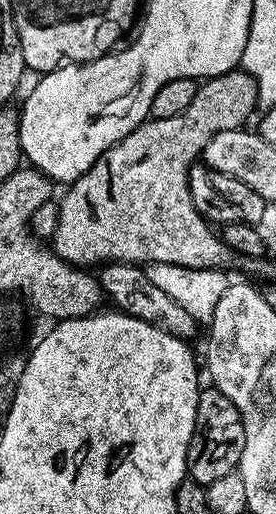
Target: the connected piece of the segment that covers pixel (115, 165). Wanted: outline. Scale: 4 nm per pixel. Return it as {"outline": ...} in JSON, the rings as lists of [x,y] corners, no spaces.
{"outline":[[[236,67],[230,69],[227,73],[206,78],[200,84],[197,95],[193,95],[193,103],[189,103],[189,107],[185,107],[185,111],[181,111],[181,115],[173,115],[173,119],[151,117],[137,126],[132,133],[125,135],[125,139],[121,139],[113,147],[106,149],[89,167],[89,171],[85,171],[85,175],[81,175],[76,181],[70,182],[66,186],[67,194],[58,202],[59,218],[57,219],[57,227],[53,238],[53,252],[63,261],[69,262],[70,265],[80,267],[102,267],[112,261],[120,261],[121,263],[129,263],[140,267],[156,265],[157,263],[169,263],[172,266],[187,265],[191,269],[230,270],[231,260],[236,260],[237,254],[223,242],[222,236],[216,230],[215,233],[211,230],[214,228],[201,216],[197,211],[197,207],[193,207],[193,195],[189,195],[189,170],[192,165],[202,158],[203,149],[209,143],[209,139],[213,139],[213,135],[221,135],[221,131],[244,128],[248,124],[247,120],[250,119],[251,112],[257,109],[258,105],[257,83],[242,67]]]}

